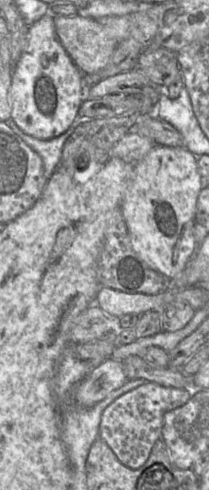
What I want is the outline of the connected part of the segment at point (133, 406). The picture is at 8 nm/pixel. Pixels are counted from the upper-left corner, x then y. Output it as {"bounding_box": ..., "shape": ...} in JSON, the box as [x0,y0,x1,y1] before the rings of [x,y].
{"bounding_box":[99,381,192,470],"shape":[[[147,381],[119,396],[105,408],[99,426],[99,438],[110,447],[123,465],[137,470],[146,463],[154,444],[161,439],[165,414],[186,404],[192,396],[192,390],[165,387]]]}

